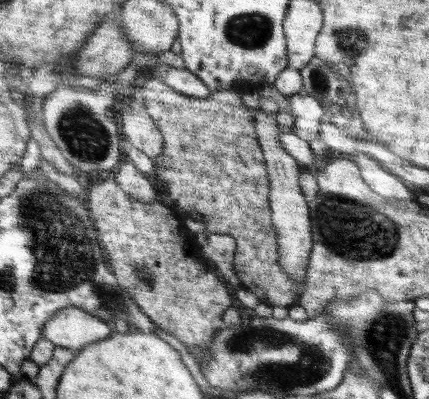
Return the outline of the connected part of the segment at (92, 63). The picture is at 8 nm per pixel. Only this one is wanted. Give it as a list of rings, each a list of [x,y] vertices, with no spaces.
[[[117,20],[101,24],[79,52],[74,75],[113,76],[126,68],[135,54],[134,46]]]

